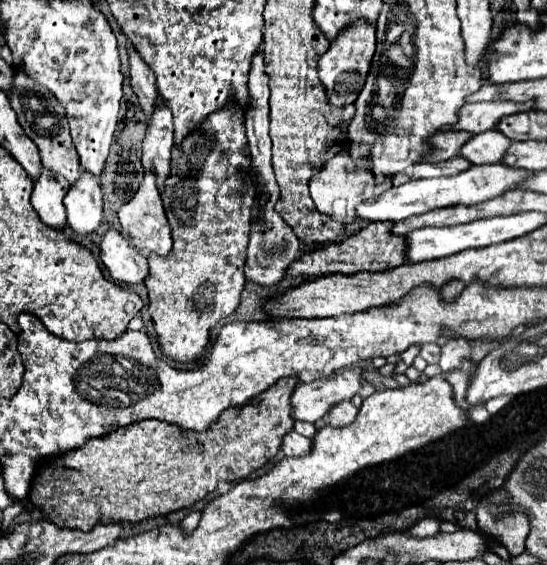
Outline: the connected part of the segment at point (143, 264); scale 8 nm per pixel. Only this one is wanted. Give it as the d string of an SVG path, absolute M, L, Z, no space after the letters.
M114 228L100 242L100 260L120 284L138 284L148 276L148 260Z

